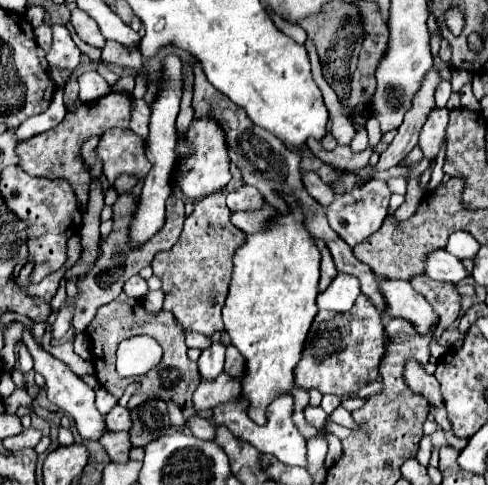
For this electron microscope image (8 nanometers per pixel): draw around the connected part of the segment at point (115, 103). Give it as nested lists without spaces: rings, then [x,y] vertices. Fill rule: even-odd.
[[[108,93],[98,101],[82,103],[78,109],[70,111],[66,115],[66,119],[56,129],[50,129],[46,133],[24,139],[16,147],[18,155],[20,155],[20,167],[34,177],[50,177],[50,179],[64,177],[72,185],[72,189],[78,197],[80,209],[86,209],[88,191],[90,191],[90,173],[82,165],[80,149],[86,139],[90,139],[94,135],[100,137],[102,133],[106,133],[112,127],[130,129],[130,109],[132,109],[132,95],[130,93]]]

